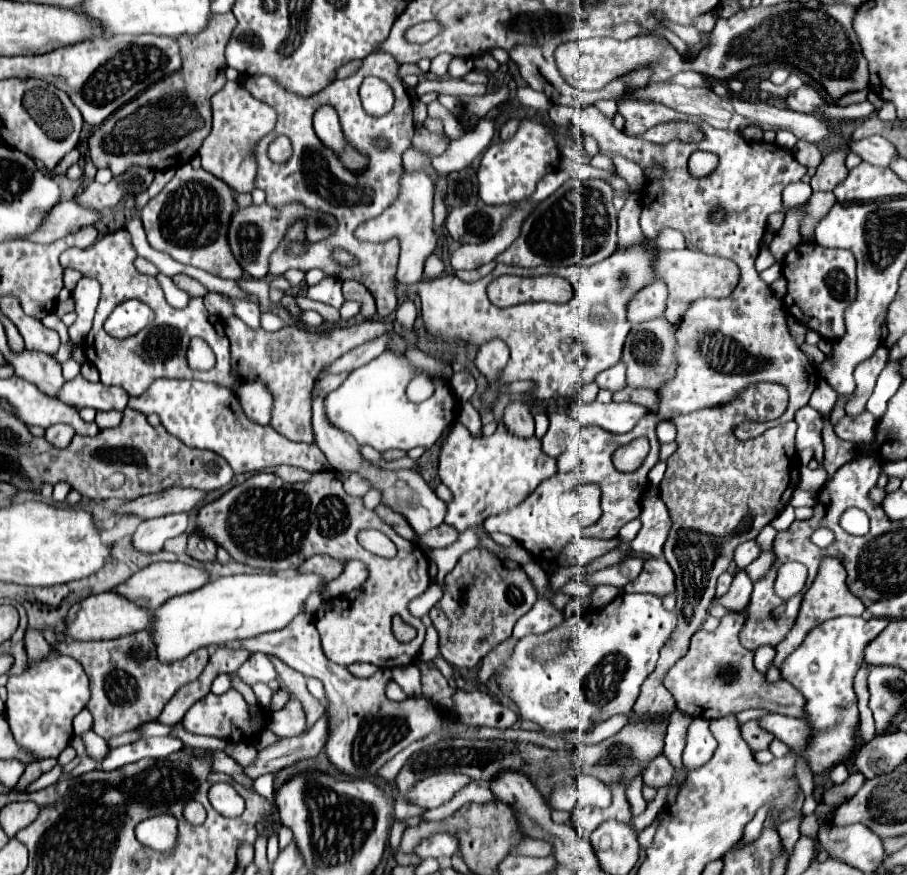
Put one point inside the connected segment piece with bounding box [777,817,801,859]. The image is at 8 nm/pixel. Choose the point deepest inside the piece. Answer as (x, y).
(788, 830)

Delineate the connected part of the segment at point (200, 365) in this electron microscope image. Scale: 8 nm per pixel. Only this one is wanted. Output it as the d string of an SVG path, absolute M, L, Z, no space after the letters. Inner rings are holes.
M193 339L191 345L189 345L189 351L187 351L187 359L189 359L189 365L193 369L211 369L215 365L215 355L213 351L209 349L209 345L201 339Z

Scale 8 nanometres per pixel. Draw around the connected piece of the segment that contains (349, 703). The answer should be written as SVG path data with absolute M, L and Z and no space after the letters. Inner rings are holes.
M297 615L285 629L271 631L267 635L257 635L251 639L235 641L233 647L245 649L249 653L265 653L281 659L291 669L303 673L305 677L317 677L325 685L327 693L327 717L331 719L331 739L327 739L329 763L349 779L373 779L379 769L403 751L407 745L435 733L447 731L451 739L507 739L517 743L535 743L547 749L565 749L567 741L561 735L547 735L543 731L523 731L523 729L491 729L491 727L467 727L465 723L455 723L439 713L425 697L411 697L401 703L389 701L385 697L385 687L391 681L389 669L379 669L369 679L353 677L345 667L339 667L325 659L319 643L319 633L311 615Z

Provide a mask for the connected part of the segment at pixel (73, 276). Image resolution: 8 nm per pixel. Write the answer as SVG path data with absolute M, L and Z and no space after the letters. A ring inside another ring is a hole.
M64 269L63 273L64 287L67 288L69 291L73 291L81 277L82 274L77 270Z

